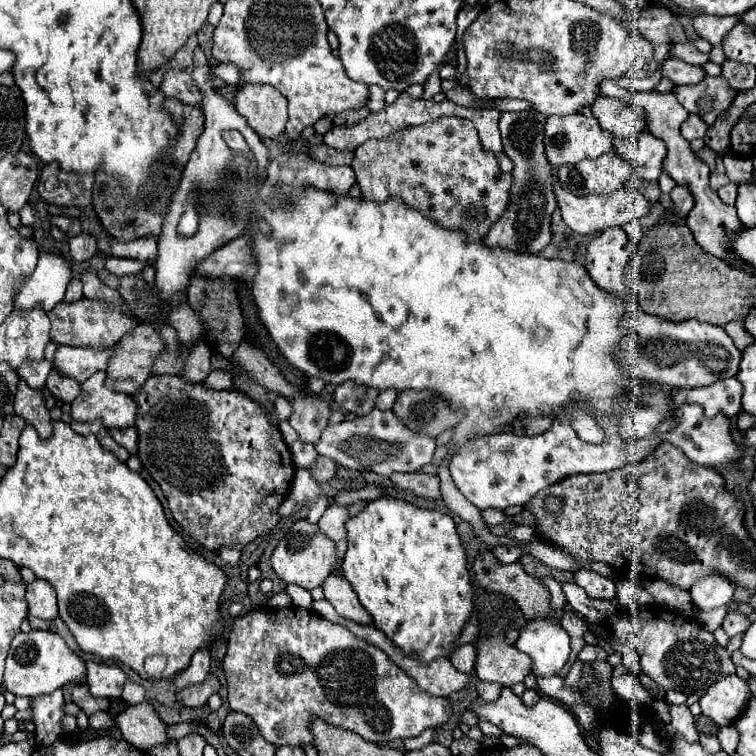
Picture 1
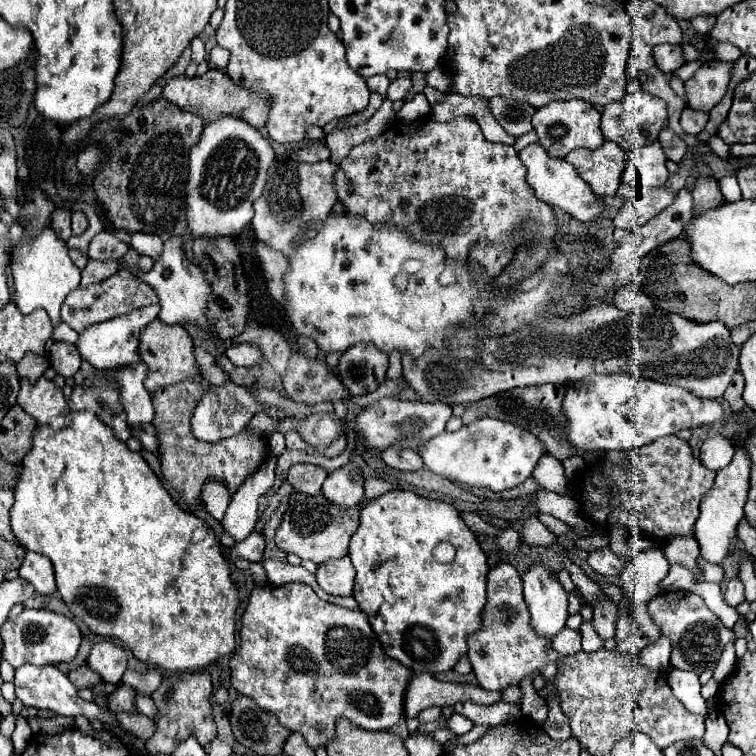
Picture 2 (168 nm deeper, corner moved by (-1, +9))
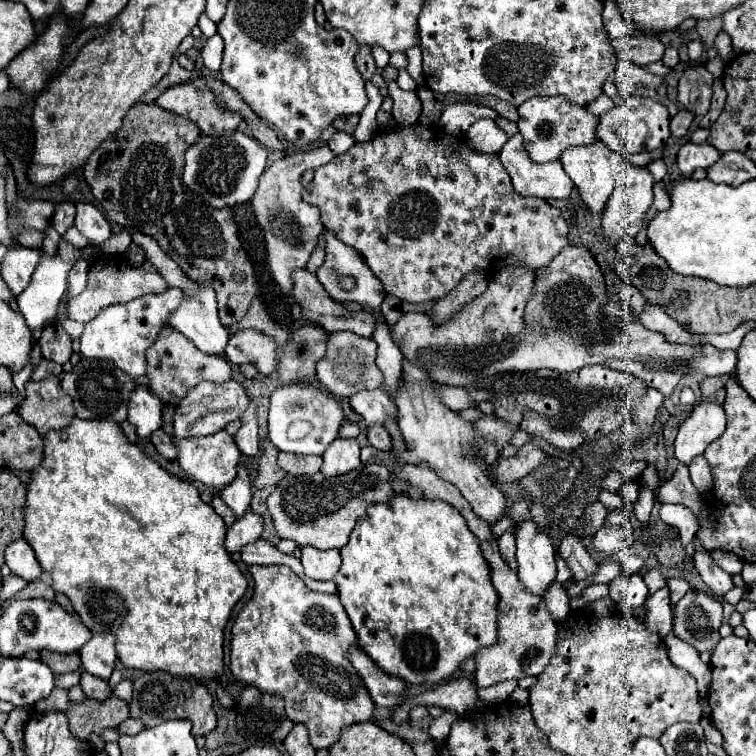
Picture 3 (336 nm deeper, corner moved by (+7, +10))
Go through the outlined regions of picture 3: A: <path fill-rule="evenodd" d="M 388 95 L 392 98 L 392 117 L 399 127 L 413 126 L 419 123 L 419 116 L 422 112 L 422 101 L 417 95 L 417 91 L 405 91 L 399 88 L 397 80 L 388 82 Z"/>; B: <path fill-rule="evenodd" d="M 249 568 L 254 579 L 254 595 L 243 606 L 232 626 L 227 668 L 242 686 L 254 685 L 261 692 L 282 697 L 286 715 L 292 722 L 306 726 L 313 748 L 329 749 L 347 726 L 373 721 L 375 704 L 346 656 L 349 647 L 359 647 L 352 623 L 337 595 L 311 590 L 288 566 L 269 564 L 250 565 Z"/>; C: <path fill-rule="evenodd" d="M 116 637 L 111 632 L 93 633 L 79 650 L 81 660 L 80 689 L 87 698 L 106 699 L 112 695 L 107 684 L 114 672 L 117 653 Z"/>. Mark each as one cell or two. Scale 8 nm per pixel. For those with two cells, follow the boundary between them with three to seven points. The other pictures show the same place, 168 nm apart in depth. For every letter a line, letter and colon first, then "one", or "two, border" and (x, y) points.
A: one
B: one
C: two, border (81, 669), (86, 669), (106, 681)

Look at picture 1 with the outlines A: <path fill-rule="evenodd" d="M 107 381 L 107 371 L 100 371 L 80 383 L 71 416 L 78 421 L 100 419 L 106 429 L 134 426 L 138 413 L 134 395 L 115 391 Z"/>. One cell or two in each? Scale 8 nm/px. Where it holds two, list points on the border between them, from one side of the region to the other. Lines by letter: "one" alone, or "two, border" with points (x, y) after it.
A: one

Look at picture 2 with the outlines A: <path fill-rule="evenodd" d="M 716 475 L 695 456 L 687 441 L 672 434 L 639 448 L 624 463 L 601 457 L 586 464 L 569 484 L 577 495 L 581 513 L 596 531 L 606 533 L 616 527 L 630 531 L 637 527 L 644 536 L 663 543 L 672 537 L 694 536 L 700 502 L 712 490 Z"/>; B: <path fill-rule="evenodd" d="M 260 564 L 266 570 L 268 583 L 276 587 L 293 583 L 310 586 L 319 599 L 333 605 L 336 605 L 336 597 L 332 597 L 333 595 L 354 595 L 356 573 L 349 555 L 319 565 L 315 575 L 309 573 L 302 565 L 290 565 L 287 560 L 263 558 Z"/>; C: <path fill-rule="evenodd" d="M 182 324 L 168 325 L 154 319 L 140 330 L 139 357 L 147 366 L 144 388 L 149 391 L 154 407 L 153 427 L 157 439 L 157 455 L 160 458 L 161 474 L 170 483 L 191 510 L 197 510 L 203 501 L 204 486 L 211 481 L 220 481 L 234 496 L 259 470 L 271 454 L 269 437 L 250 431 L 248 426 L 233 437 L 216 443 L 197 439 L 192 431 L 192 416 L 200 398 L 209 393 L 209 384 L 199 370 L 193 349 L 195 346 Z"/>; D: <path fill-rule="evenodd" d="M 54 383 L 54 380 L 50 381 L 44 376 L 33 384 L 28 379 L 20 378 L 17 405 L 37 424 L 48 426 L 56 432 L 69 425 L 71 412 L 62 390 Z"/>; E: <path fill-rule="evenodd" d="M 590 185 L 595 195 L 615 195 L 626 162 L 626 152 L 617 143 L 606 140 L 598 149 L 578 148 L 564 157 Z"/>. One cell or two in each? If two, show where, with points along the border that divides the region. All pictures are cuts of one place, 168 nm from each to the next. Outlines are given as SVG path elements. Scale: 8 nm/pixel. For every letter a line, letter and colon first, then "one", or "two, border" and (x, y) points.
A: one
B: two, border (315, 575), (316, 582), (332, 595)
C: two, border (206, 384), (201, 380), (185, 379), (159, 386), (150, 393)
D: one
E: one

